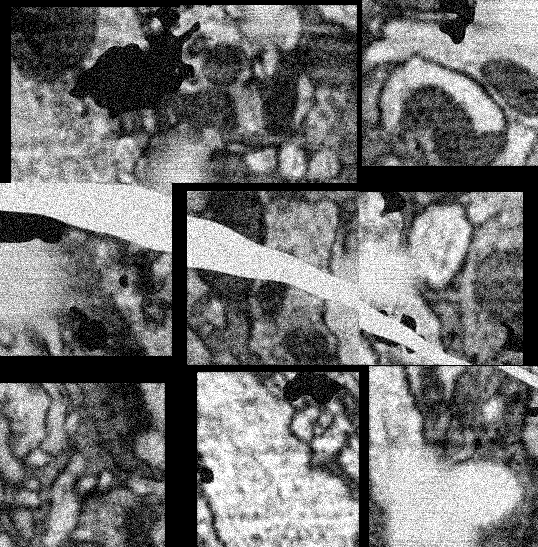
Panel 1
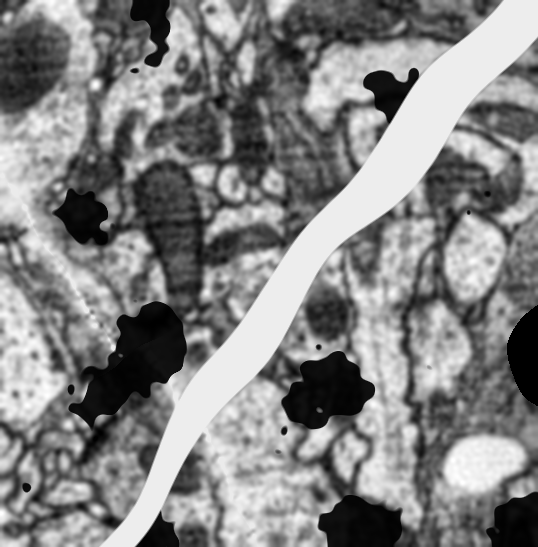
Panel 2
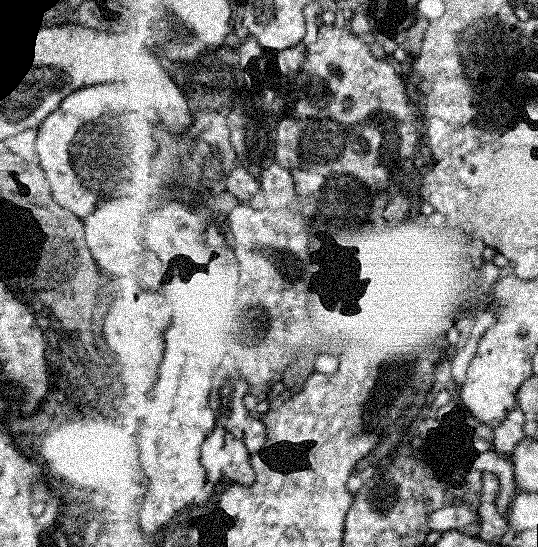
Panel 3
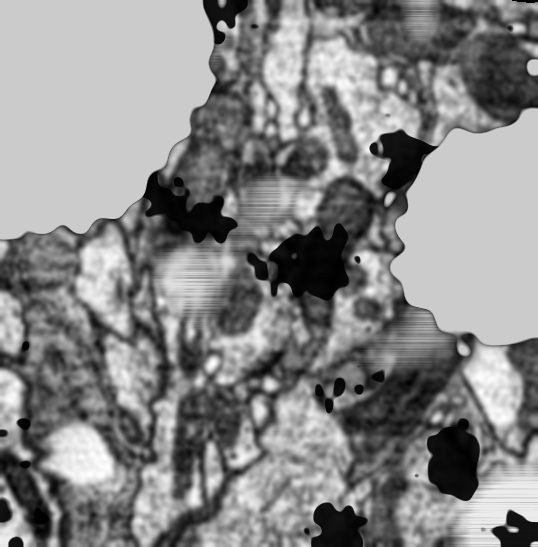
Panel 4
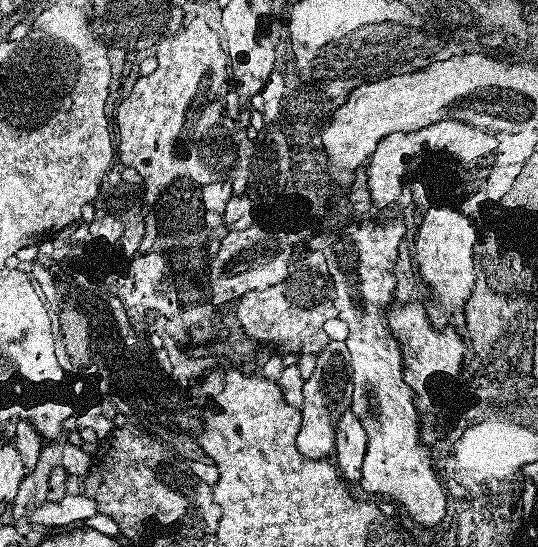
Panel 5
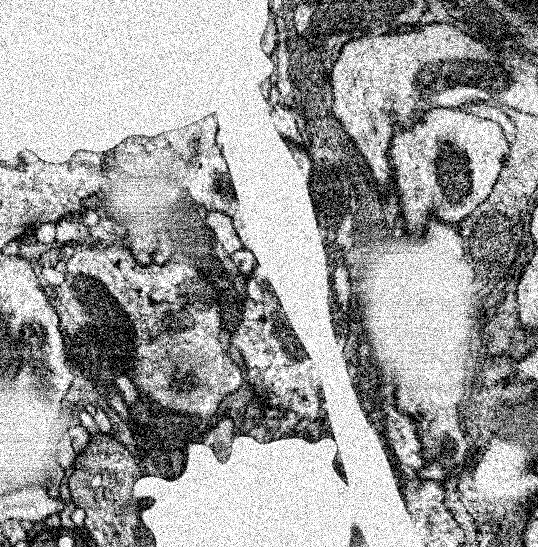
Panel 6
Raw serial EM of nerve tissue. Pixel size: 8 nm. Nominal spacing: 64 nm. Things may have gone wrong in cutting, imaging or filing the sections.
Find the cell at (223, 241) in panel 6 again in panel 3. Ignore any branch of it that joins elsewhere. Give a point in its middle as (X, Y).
(305, 184)

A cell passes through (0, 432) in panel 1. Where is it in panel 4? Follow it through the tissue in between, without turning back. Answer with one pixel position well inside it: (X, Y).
(535, 450)

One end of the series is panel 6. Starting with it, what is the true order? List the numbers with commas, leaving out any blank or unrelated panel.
6, 4, 5, 2, 3, 1

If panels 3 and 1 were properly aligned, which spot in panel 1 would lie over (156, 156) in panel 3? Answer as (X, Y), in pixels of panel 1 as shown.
(377, 124)

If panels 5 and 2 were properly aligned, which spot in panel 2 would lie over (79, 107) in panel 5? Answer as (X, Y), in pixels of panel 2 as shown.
(61, 92)

